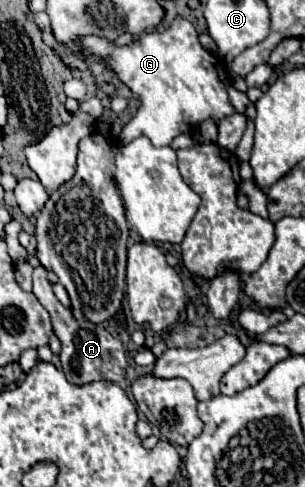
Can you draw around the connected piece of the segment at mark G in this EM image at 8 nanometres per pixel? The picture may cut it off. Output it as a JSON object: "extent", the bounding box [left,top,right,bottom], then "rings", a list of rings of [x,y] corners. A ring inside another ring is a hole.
{"extent":[59,17,235,147],"rings":[[[175,17],[165,31],[145,33],[137,41],[123,47],[97,35],[79,37],[77,45],[79,51],[73,51],[69,45],[59,45],[59,59],[67,67],[87,71],[89,65],[103,61],[123,85],[139,95],[141,105],[137,115],[123,127],[121,145],[145,135],[155,147],[163,147],[169,145],[173,137],[189,131],[207,117],[219,121],[221,117],[235,113],[227,99],[229,75],[215,67],[223,65],[223,61],[201,47],[193,23],[183,17]]]}

